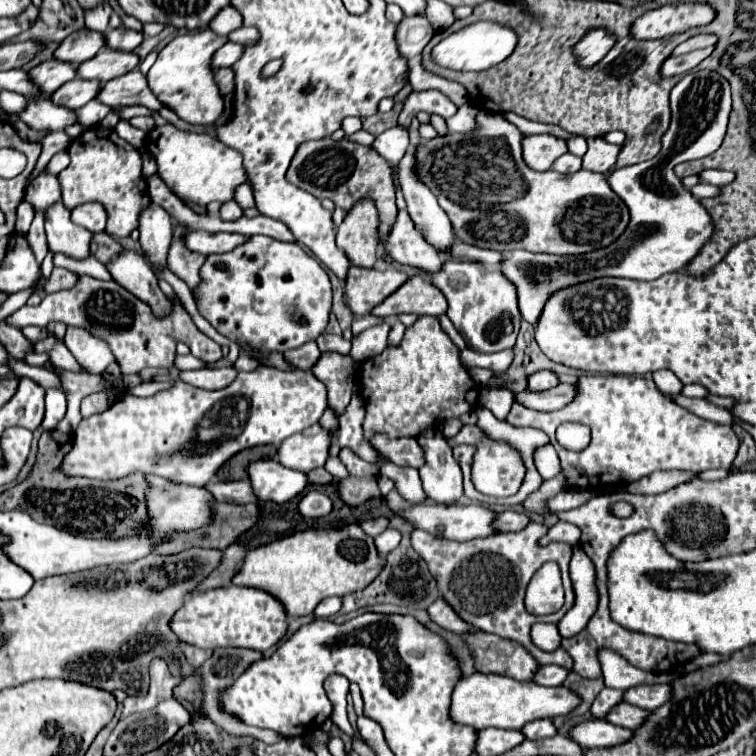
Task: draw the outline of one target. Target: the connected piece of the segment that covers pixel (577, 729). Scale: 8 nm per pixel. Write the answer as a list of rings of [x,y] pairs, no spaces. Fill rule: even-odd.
[[[586,720],[574,724],[570,730],[570,740],[578,742],[582,748],[598,748],[598,746],[616,746],[616,742],[624,742],[632,730],[624,730],[620,726],[612,726],[604,720]]]

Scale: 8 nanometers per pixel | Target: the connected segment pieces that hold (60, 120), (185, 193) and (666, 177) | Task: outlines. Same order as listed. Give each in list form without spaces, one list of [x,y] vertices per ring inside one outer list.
[[[48,98],[26,100],[26,108],[18,114],[18,118],[34,130],[62,130],[76,122],[72,110],[54,106]]]
[[[172,124],[156,126],[148,134],[148,152],[156,158],[158,174],[168,188],[182,200],[196,206],[206,206],[212,200],[232,200],[232,190],[246,180],[242,158],[238,150],[224,146],[210,134],[192,134],[176,130]]]
[[[700,70],[684,76],[670,92],[672,124],[662,138],[662,152],[646,162],[612,168],[606,172],[610,188],[624,200],[630,212],[630,222],[624,234],[606,248],[592,250],[580,256],[532,254],[526,250],[502,252],[500,272],[516,286],[518,308],[522,318],[536,324],[542,316],[546,300],[568,286],[588,280],[614,276],[632,280],[656,280],[668,272],[678,272],[712,236],[710,214],[674,176],[674,166],[696,156],[716,152],[724,140],[730,114],[730,84],[720,74]]]

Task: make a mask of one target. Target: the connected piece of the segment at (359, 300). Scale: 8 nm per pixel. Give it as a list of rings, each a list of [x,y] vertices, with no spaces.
[[[358,266],[348,268],[344,284],[344,304],[354,316],[364,316],[378,306],[386,296],[406,282],[406,274],[388,266],[384,270],[366,270]]]

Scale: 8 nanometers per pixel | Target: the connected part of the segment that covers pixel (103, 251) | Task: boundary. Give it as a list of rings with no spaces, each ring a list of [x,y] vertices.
[[[100,232],[92,238],[92,254],[96,260],[100,260],[102,264],[108,264],[112,258],[120,256],[124,252],[124,248],[106,232]]]

